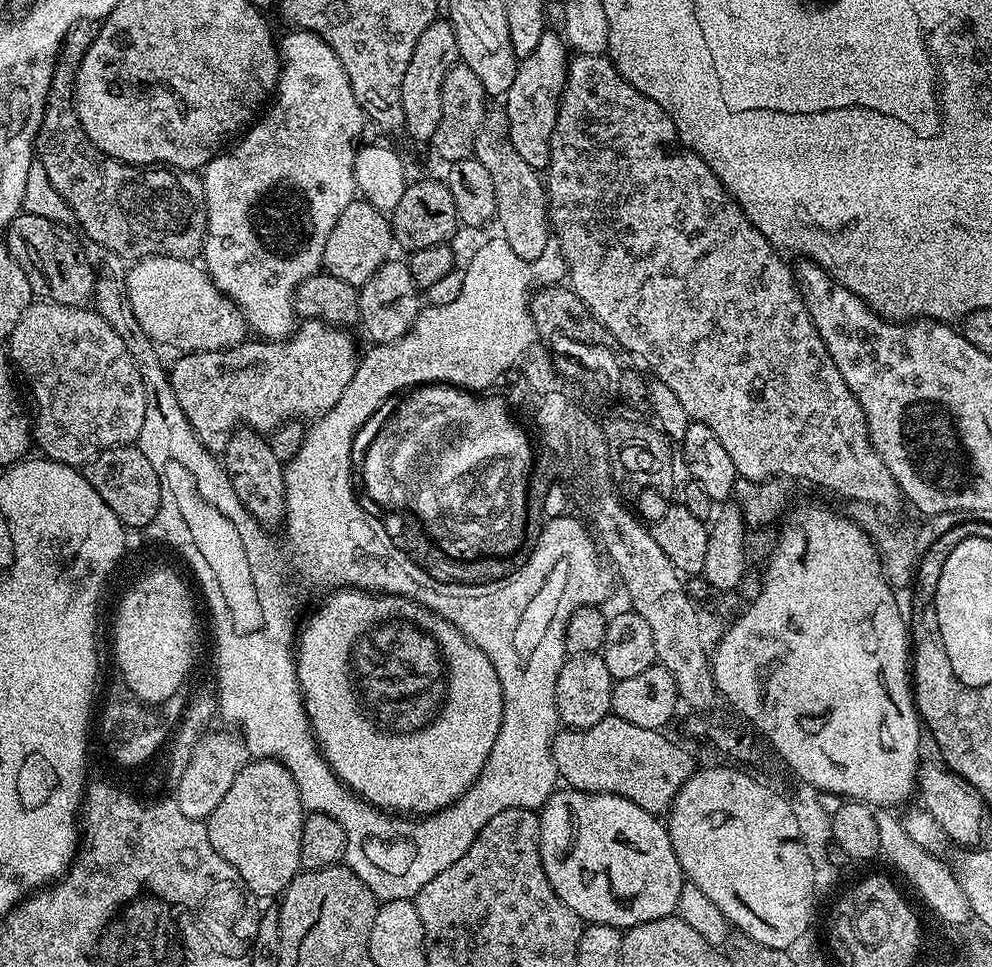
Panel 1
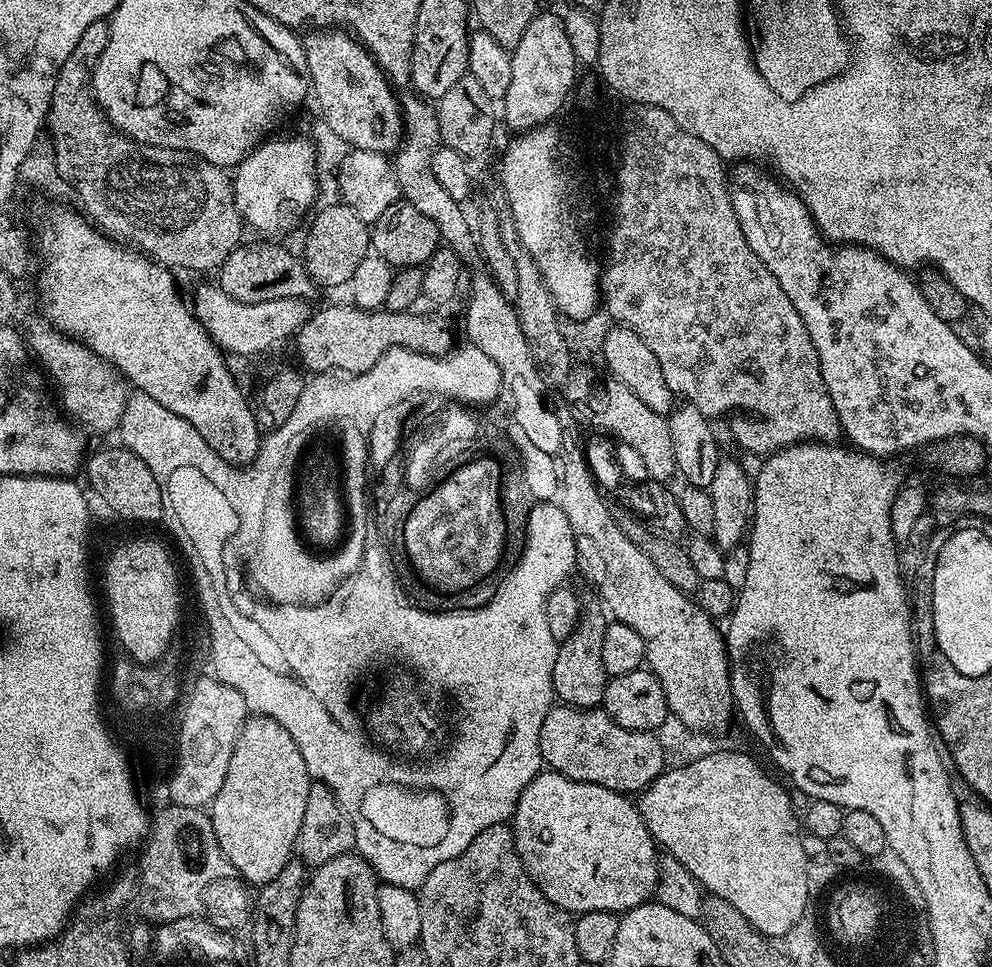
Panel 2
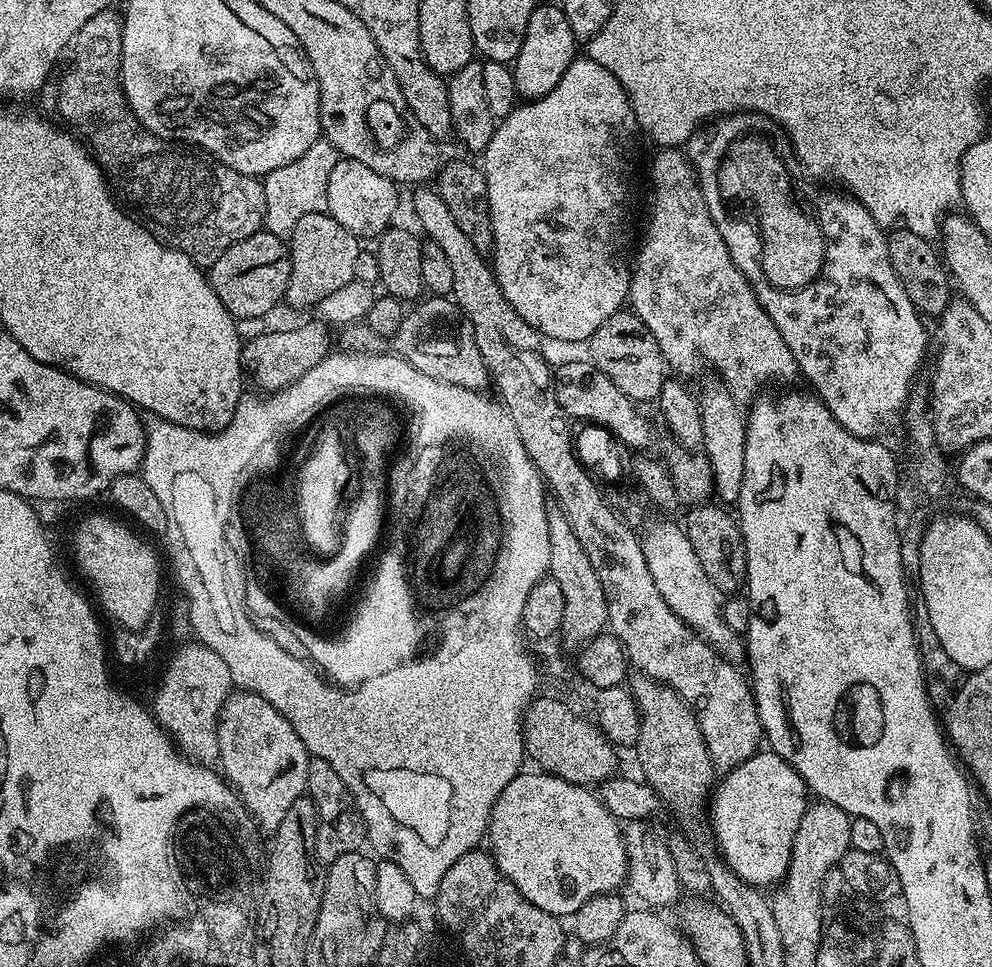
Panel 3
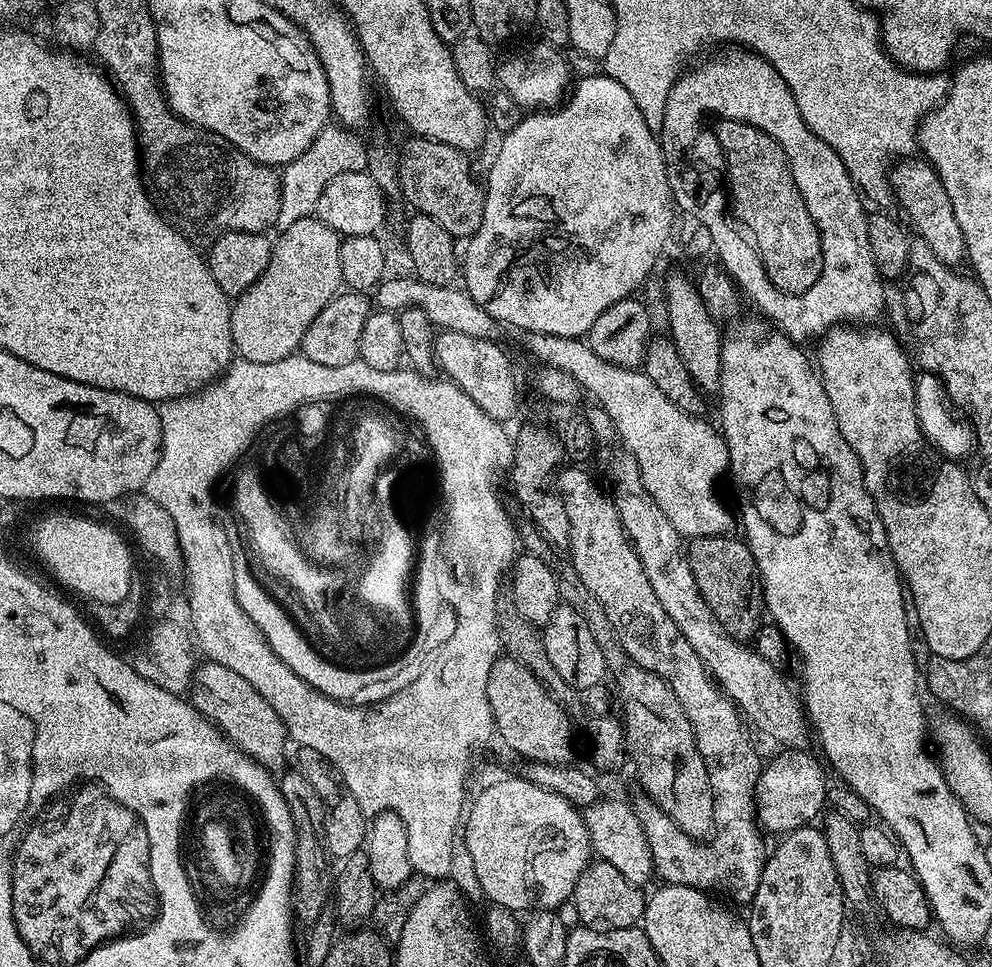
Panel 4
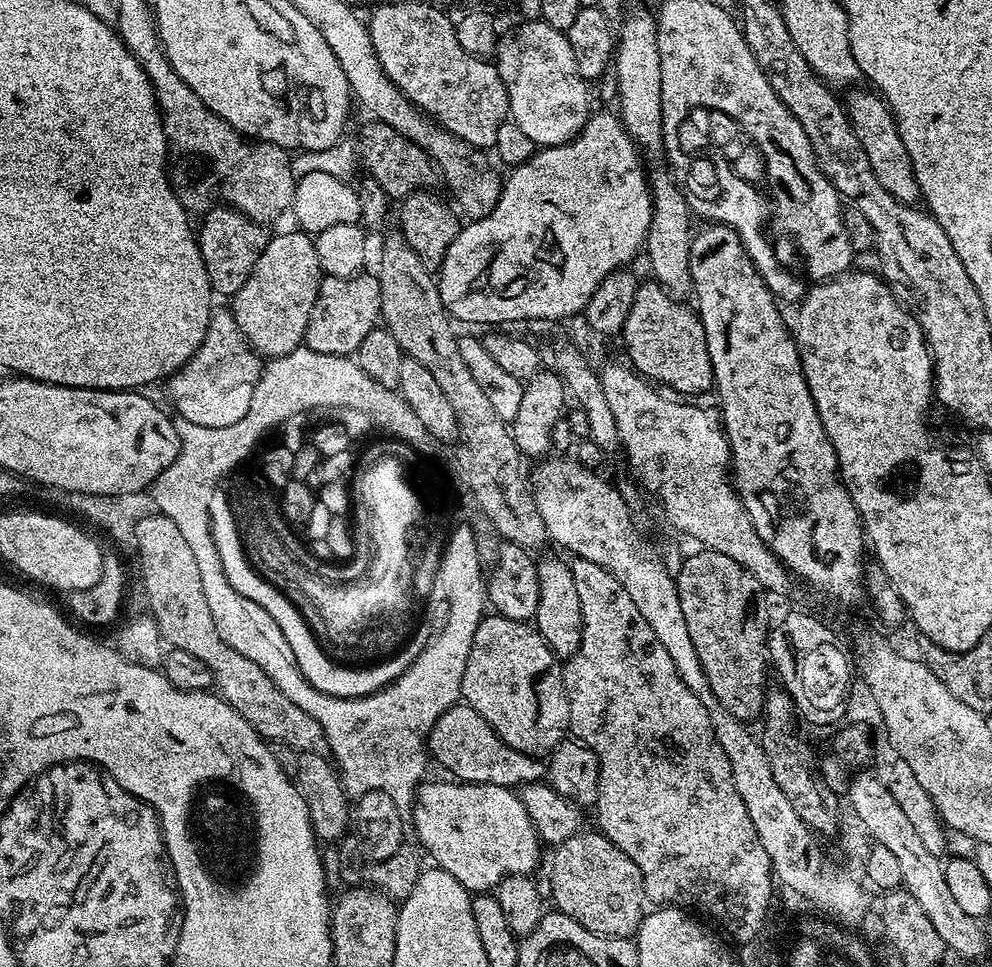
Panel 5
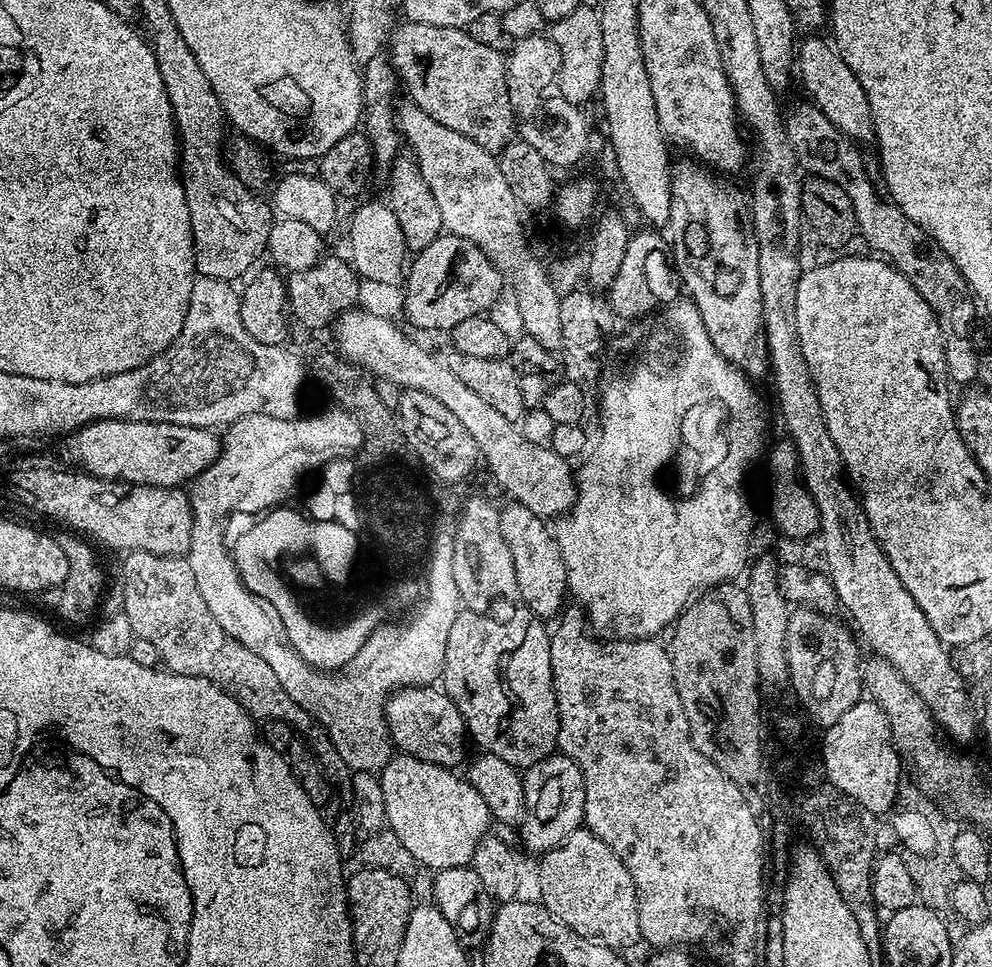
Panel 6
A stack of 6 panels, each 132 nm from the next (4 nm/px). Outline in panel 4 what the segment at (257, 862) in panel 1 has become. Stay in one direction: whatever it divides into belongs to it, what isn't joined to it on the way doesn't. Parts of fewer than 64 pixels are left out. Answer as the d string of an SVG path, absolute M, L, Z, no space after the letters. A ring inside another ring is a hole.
M210 659L197 663L196 673L192 676L190 703L263 768L276 774L285 767L284 751L290 748L290 737L282 718L278 718L274 706L270 706L246 678L230 670L230 666L222 666L217 660Z

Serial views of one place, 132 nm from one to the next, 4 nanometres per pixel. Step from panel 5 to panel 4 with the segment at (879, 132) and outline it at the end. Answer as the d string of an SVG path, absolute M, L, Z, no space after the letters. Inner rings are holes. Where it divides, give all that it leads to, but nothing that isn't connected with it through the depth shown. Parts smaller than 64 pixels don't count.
M923 158L901 159L893 167L890 179L893 197L898 204L900 202L901 210L908 215L907 223L914 232L916 227L915 235L928 243L930 250L938 254L943 264L964 264L968 255L966 238L962 238L962 226L958 226L958 218L954 218L954 206L946 195L946 186L942 186L942 178L938 178L931 164Z

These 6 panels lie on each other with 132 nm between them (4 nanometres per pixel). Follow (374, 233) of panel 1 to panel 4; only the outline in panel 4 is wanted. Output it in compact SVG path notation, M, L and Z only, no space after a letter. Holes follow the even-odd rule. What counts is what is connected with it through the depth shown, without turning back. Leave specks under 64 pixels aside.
M315 215L300 218L275 237L272 257L266 270L241 296L235 297L230 314L230 334L235 355L250 362L282 362L282 358L295 356L300 352L300 343L310 330L310 322L322 314L322 310L341 291L342 278L342 237L326 222L317 220Z

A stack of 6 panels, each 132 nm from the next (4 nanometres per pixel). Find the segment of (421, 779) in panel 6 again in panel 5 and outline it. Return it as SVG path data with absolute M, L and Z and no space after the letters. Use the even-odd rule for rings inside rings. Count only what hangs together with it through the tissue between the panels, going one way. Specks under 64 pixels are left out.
M451 779L430 780L417 787L410 815L421 846L436 859L433 860L435 867L446 870L446 874L454 874L454 878L458 878L458 882L462 882L462 886L472 894L491 893L508 876L535 873L542 841L536 834L530 814L526 814L526 806L522 806L519 795L513 789L493 784L453 782Z

